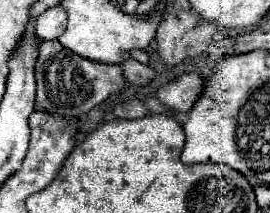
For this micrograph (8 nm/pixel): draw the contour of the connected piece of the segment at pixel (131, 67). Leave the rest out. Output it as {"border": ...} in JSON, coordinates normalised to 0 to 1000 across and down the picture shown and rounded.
{"border":[[[467,277],[444,296],[452,315],[452,352],[467,380],[504,390],[504,399],[548,399],[570,371],[570,324],[556,324],[548,305],[526,305],[496,277]]]}

